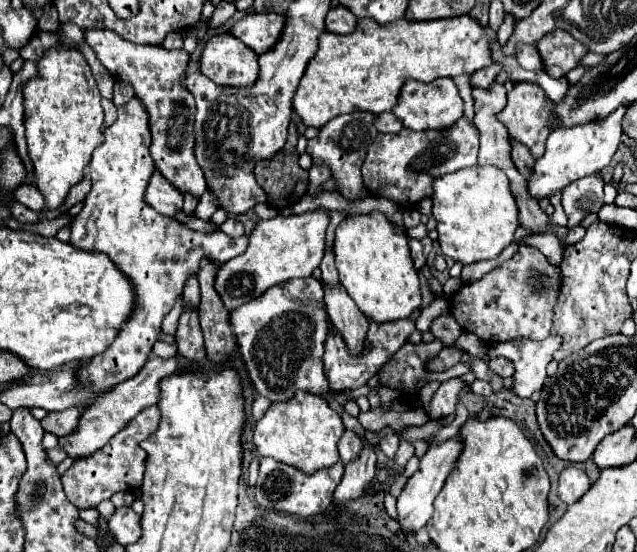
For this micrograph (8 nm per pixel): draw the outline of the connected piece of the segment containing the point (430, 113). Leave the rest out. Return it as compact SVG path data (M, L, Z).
M439 78L435 82L423 84L415 80L407 80L399 92L397 104L393 108L393 114L403 122L409 130L437 130L453 126L459 116L463 116L463 100L459 96L459 90L451 78Z

